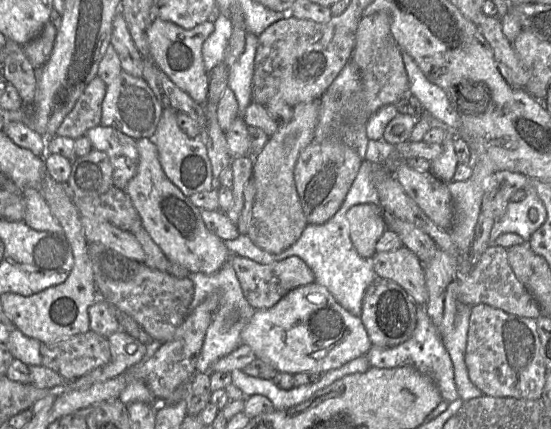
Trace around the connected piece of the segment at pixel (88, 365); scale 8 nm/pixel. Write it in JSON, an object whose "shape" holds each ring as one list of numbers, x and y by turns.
{"shape":[[91,330,50,343,42,343,41,365,66,380,81,377,107,364,111,359,109,343]]}

